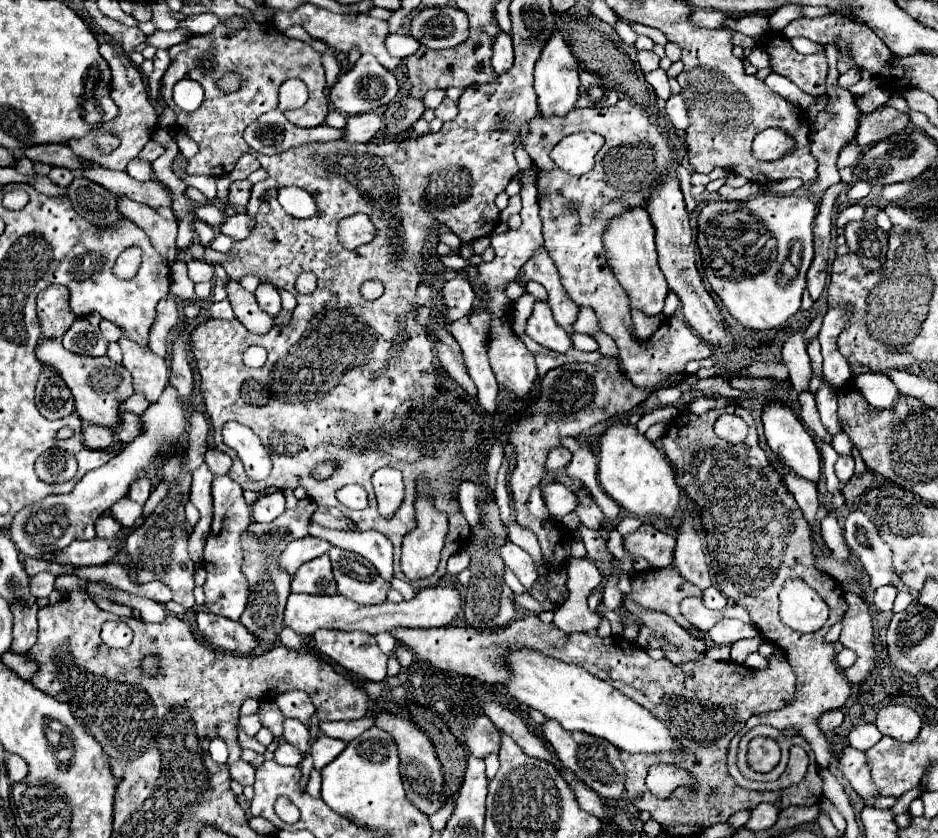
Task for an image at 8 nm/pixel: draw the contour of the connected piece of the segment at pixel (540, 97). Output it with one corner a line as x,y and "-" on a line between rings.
553,32
549,42
545,44
537,64
535,64
535,92
541,116
567,116
577,102
577,90
579,90
579,72
577,72
577,60
569,52
563,36
559,32

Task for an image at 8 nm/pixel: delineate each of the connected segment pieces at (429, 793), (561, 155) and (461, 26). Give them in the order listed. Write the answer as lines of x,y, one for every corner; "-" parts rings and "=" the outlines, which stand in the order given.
381,714
377,716
375,724
379,728
383,728
385,732
389,732
395,740
397,740
397,748
399,748
399,758
401,758
401,778
403,778
403,786
407,792
407,798
425,814
435,814
443,802
445,802
445,794
443,794
443,772
441,772
441,764
439,758
435,754
433,742
429,740
427,734
423,734
419,728
415,728
409,720
397,718
393,714
=
593,132
571,134
553,148
553,162
571,175
583,175
593,168
601,144
601,136
=
433,6
419,10
411,20
411,36
433,50
455,48
469,36
469,20
455,6

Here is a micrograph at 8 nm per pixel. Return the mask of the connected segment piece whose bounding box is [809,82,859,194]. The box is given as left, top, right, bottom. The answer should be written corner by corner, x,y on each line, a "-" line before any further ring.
837,82
834,88
839,92
837,102
833,104
835,116
823,130
811,134
811,154
819,162
817,180
809,186
811,194
821,194
829,186
841,181
839,170
835,166
837,152
845,142
851,142
855,138
855,130
857,130
859,108
855,106
851,92
841,90

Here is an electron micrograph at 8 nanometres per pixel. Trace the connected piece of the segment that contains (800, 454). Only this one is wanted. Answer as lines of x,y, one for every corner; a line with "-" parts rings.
783,404
765,406
765,410
763,410
763,428
765,428
767,444
773,450
773,454
777,456
777,460
787,470
795,472
799,478
805,478
805,480
817,484
819,476
821,476
821,456
819,456
819,450
817,450
813,438
809,436
809,432
805,430
805,426
791,412
791,408
787,408

